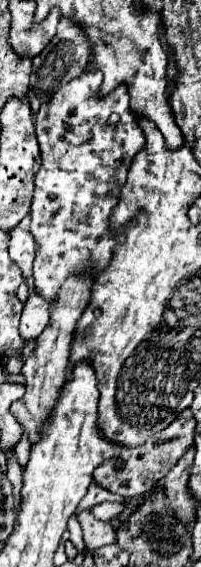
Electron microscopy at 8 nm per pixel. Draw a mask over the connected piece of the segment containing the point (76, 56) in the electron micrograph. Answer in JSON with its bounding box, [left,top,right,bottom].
[27,18,89,114]

